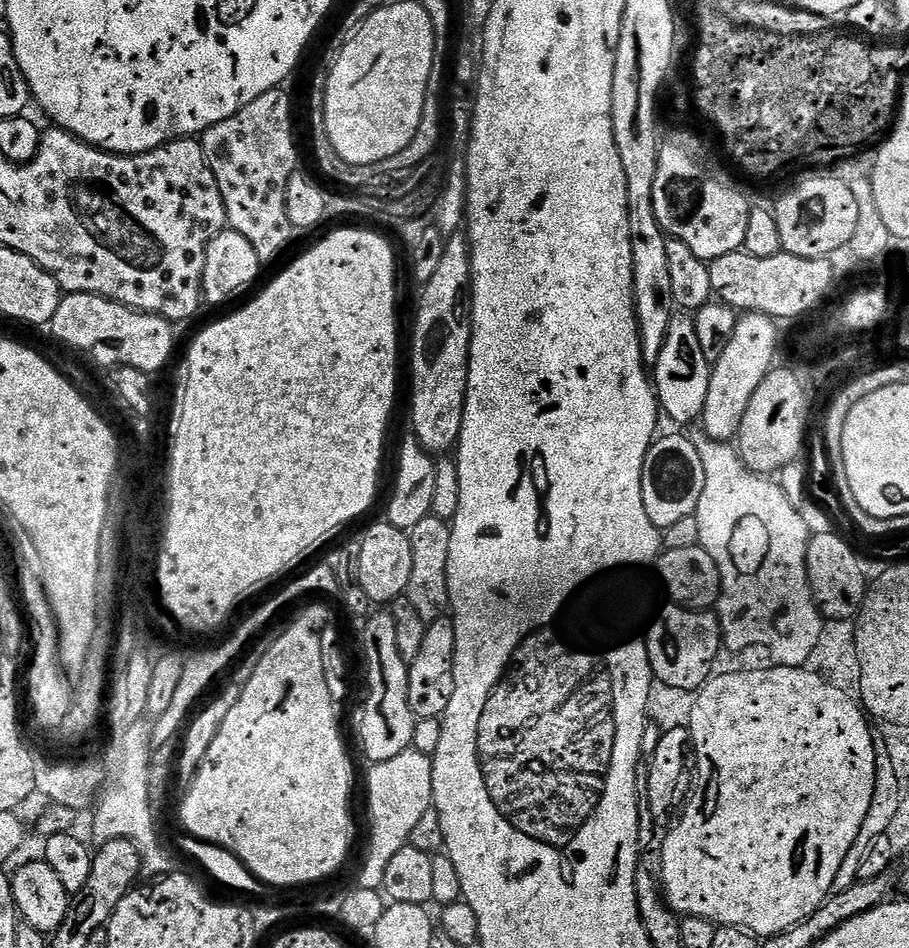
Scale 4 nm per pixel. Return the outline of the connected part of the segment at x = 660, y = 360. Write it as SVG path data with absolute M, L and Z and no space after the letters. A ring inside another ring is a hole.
M673 315L670 328L666 330L666 342L662 354L658 354L654 365L654 387L656 399L663 415L676 424L696 424L706 406L706 390L710 390L712 364L702 354L698 334L694 331L692 316ZM656 371L656 372L655 372Z

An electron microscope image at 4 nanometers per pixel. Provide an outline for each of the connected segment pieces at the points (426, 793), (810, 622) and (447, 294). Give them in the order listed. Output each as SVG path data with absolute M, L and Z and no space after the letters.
M413 748L406 749L390 762L371 765L368 772L368 816L372 819L372 837L368 840L368 853L360 868L359 887L366 890L382 889L382 874L386 874L386 862L406 846L414 826L434 807L432 803L432 758Z
M696 430L691 433L690 438L694 442L694 446L698 450L698 458L702 458L702 466L706 470L706 486L702 486L702 498L698 498L698 506L696 507L695 518L698 522L698 538L699 545L706 550L706 554L710 554L710 558L714 558L714 562L720 571L720 599L718 601L718 615L720 617L720 631L722 633L722 644L725 649L728 648L732 652L740 652L743 648L752 648L757 644L760 648L768 648L768 652L773 656L777 665L785 668L799 668L807 665L810 658L810 650L814 650L814 646L818 646L818 638L822 634L826 623L823 616L820 615L820 609L816 606L816 601L812 598L812 591L808 585L808 575L806 574L806 550L810 539L810 531L808 532L808 524L805 513L799 512L792 505L790 498L786 498L786 494L782 491L779 483L775 479L769 478L767 475L759 472L749 472L748 468L740 461L739 451L731 443L711 440L704 435L703 431Z
M452 234L444 241L442 262L434 270L434 278L419 289L420 305L416 308L416 325L412 328L412 432L411 435L429 454L448 454L460 441L464 403L468 389L468 355L472 337L469 292L472 282L472 259L468 253L468 237Z

